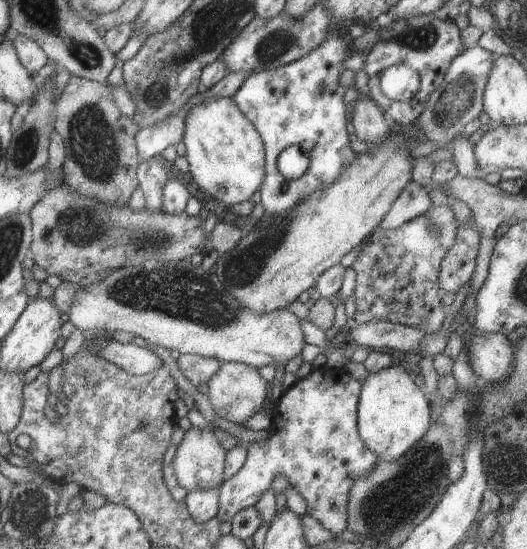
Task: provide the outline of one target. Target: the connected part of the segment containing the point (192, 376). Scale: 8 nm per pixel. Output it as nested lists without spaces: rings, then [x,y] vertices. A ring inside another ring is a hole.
[[[179,354],[176,360],[181,375],[195,387],[203,389],[206,381],[219,369],[222,364],[215,358],[206,358],[193,354]]]

